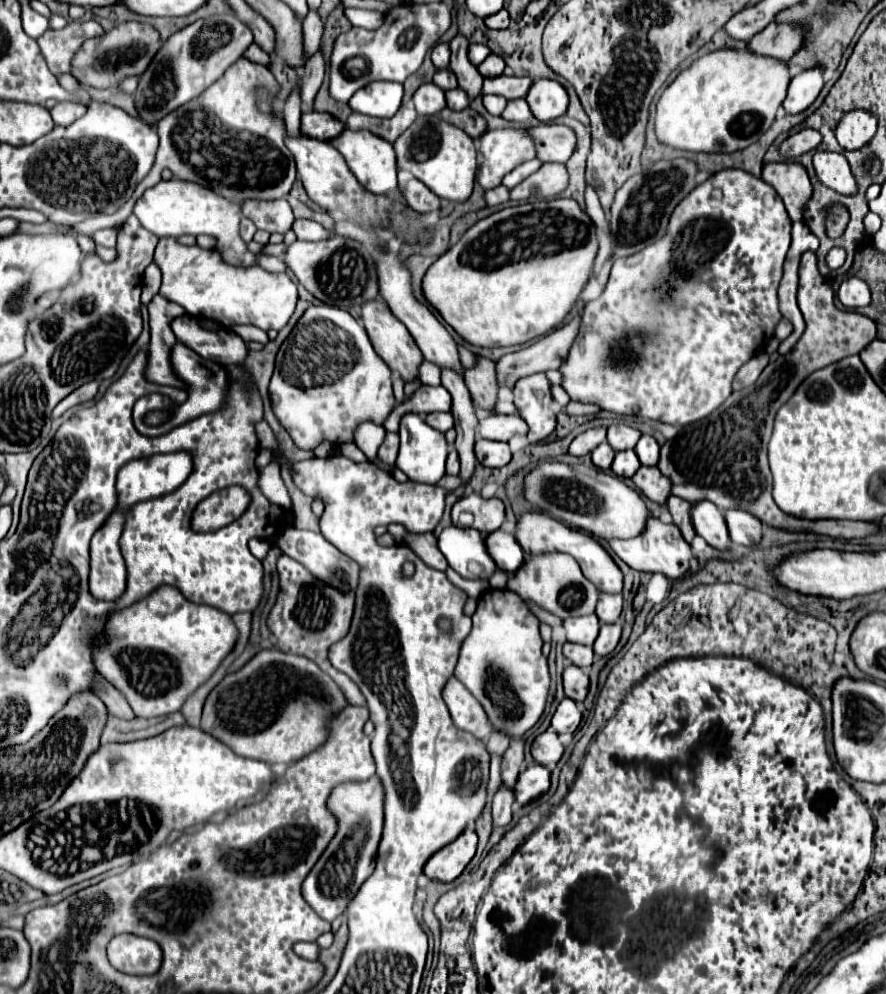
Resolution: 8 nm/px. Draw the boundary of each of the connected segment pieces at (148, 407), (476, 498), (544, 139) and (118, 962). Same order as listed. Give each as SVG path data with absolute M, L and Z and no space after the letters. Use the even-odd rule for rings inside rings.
M177 343L171 351L171 363L173 363L173 369L177 373L177 377L181 381L185 381L189 385L187 393L189 393L189 399L187 403L181 403L181 405L175 405L171 399L167 399L167 395L161 395L161 393L153 393L153 395L145 395L141 397L137 403L135 403L135 409L133 409L133 421L135 421L135 427L139 433L147 435L147 437L157 437L157 435L163 435L163 433L169 433L173 427L179 427L203 413L209 413L209 411L215 411L219 409L219 405L223 405L223 393L227 393L227 373L225 373L225 367L223 365L217 365L215 361L207 361L199 355L193 353L193 349L187 349L187 345L183 343ZM149 411L169 411L169 419L167 423L161 423L157 427L151 427L151 425L145 425L143 417L145 413Z
M469 493L467 497L461 497L455 505L453 505L453 511L451 511L451 517L453 517L453 523L457 523L459 519L459 513L461 511L471 511L475 515L475 523L473 527L477 531L481 531L483 535L489 535L493 533L495 529L501 527L501 523L505 521L505 507L503 507L503 501L501 499L485 499L477 493Z
M541 123L537 127L531 127L529 133L535 139L537 159L541 159L545 163L549 163L549 161L565 163L577 145L575 131L567 125Z
M117 935L107 947L111 965L129 975L153 975L161 965L161 949L139 935Z

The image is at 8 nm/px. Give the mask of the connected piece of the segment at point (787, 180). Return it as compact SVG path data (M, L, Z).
M797 161L765 163L761 179L777 191L791 221L801 221L803 205L807 205L807 201L811 199L811 181L807 169L803 169L803 165L799 165Z

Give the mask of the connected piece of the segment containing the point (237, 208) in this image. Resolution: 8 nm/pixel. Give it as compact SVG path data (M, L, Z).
M179 179L159 181L155 187L149 187L137 199L133 213L139 217L143 227L157 237L179 237L185 233L211 235L217 239L217 251L227 263L243 267L255 265L255 255L249 253L247 245L239 237L241 205L235 205L235 201L227 201L225 197L211 193L211 189L203 189L203 185Z

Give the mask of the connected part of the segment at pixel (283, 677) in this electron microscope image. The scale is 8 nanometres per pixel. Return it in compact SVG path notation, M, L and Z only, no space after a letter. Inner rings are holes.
M263 649L259 651L243 669L229 673L223 677L223 681L211 691L211 695L205 701L205 709L203 709L203 719L201 719L201 729L205 733L211 733L215 739L223 741L229 749L233 749L237 755L247 757L247 759L257 759L257 761L265 761L265 763L291 763L297 761L299 757L305 757L307 753L315 751L319 745L325 743L327 739L327 719L331 715L335 715L337 711L341 711L347 705L341 689L335 685L335 681L331 681L331 677L327 673L323 673L313 661L309 661L307 657L299 657L299 655L289 655L289 653L281 653L279 649Z

